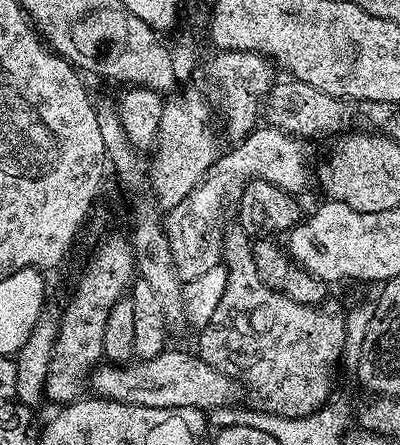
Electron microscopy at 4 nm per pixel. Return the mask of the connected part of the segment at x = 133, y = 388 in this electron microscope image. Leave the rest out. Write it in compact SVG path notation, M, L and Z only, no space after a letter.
M165 349L158 357L137 358L123 365L105 362L90 376L90 387L99 398L133 403L143 407L198 407L209 413L215 407L226 407L237 402L235 379L223 375L204 359L184 351Z

